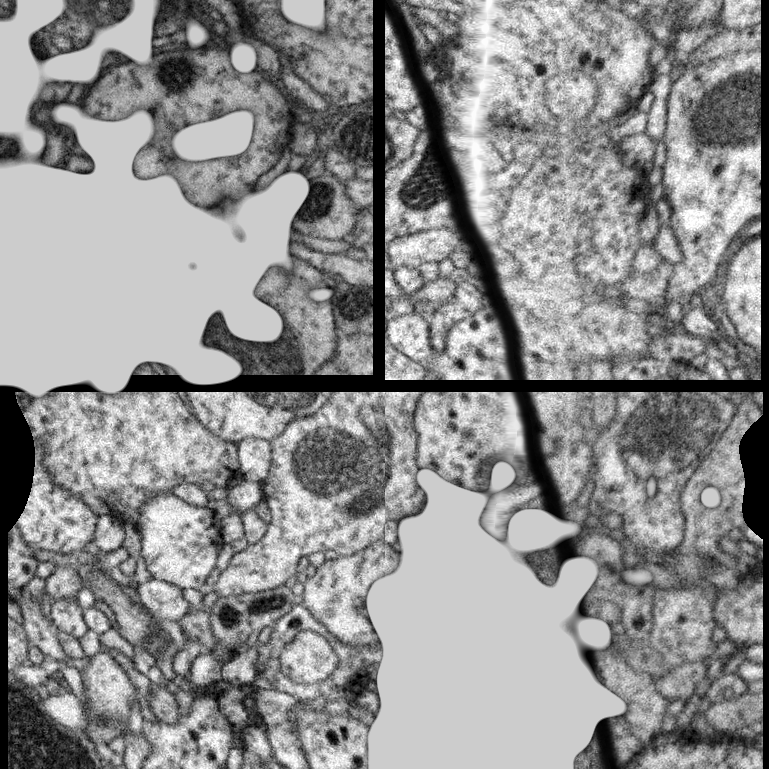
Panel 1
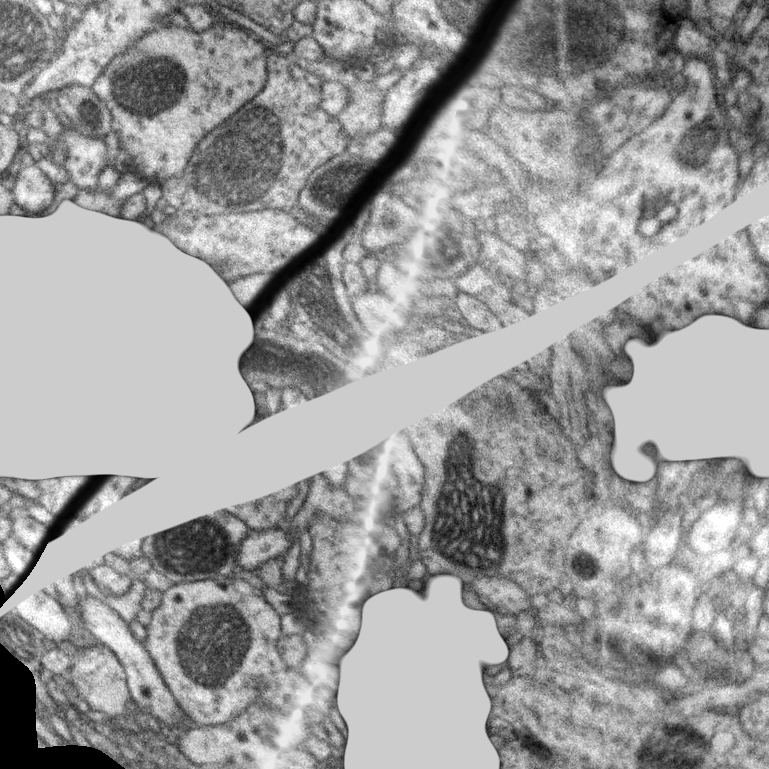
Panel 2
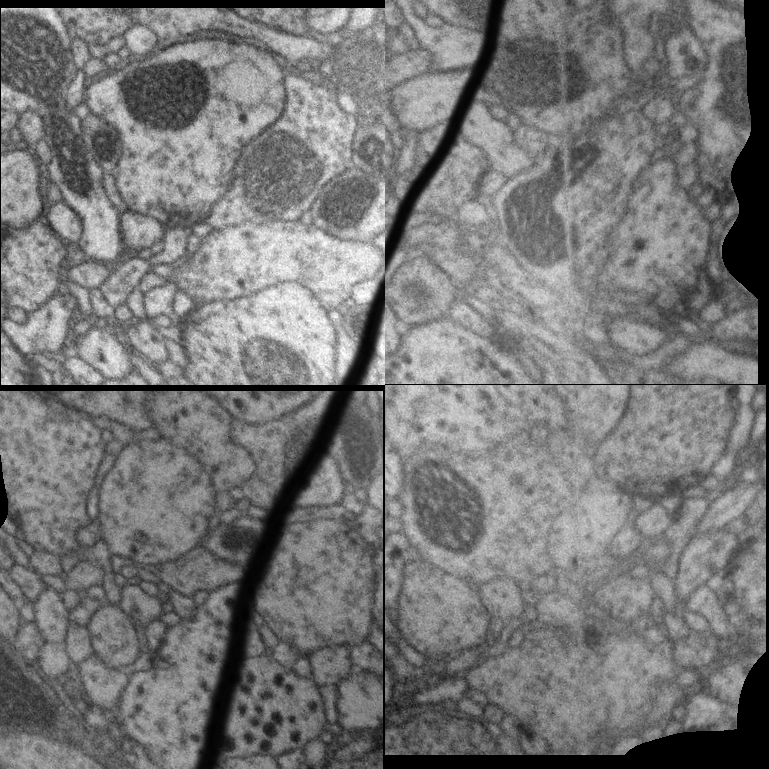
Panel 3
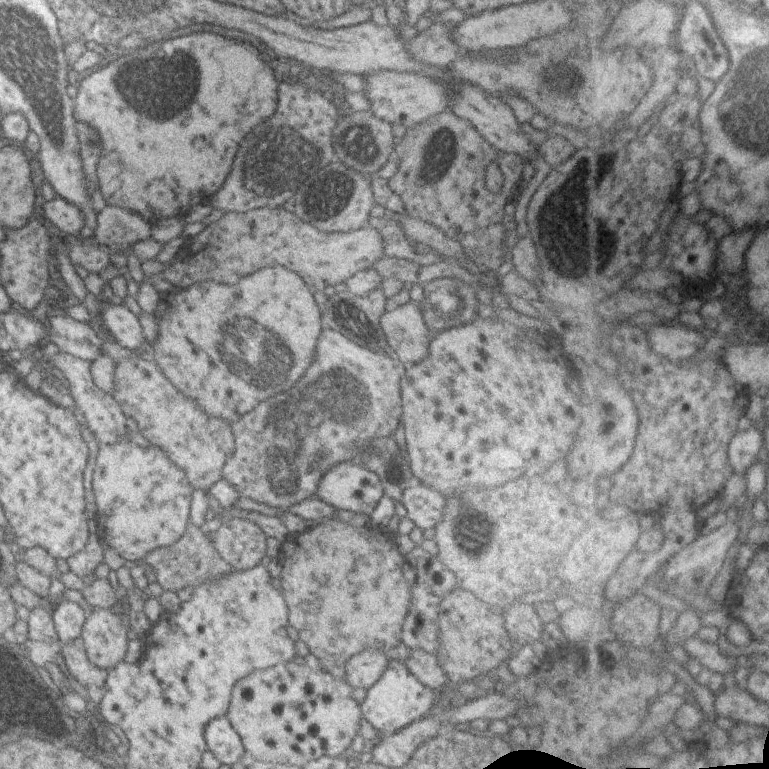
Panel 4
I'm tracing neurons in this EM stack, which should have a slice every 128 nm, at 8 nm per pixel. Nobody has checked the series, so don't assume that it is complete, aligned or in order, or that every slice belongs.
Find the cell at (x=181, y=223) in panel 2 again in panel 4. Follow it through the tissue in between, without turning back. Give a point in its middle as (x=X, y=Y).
(x=239, y=243)

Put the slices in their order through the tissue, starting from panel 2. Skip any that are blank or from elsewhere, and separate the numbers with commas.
2, 3, 4, 1

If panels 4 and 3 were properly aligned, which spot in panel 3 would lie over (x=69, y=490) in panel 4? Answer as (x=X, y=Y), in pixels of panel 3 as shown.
(x=82, y=502)

